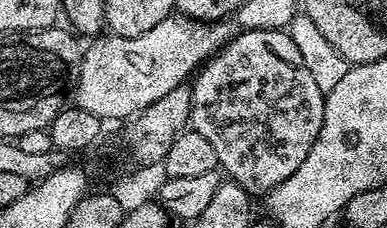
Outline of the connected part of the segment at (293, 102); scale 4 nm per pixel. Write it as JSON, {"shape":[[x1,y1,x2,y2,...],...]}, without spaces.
{"shape":[[243,30,236,34,200,67,192,79,191,89,193,95,191,96,189,126,195,132,199,132,199,136,205,137,211,143,211,148,215,148,218,167,251,196,257,196,257,194,264,196,279,184,283,184,283,180,287,180,287,176,291,176,291,172,295,172,295,168,299,168,299,164,307,160,307,152,311,152,311,144,315,144,315,136,319,136,319,128,323,128,325,94,319,88,319,84,315,84,311,72,307,69,307,63,303,61,303,55,299,53,299,48,295,48,295,40,291,40,291,36,285,30]]}

